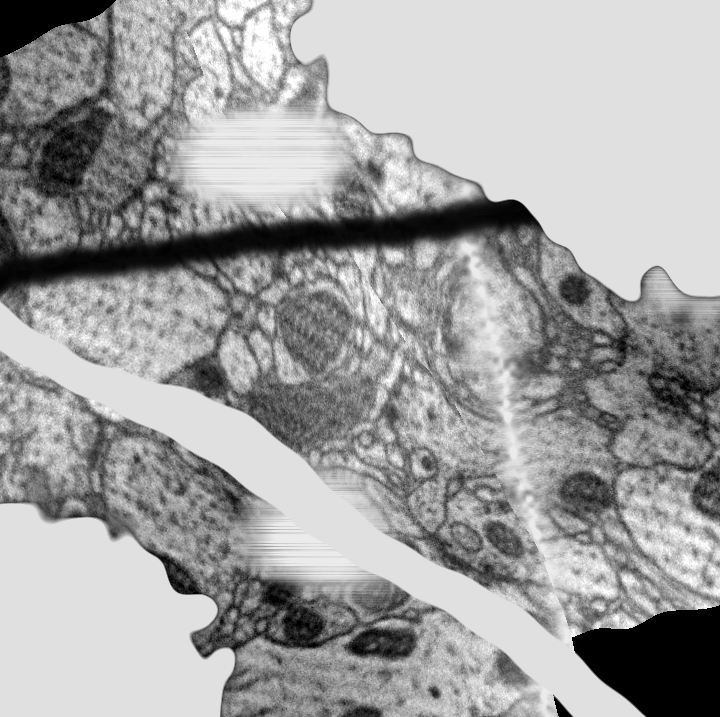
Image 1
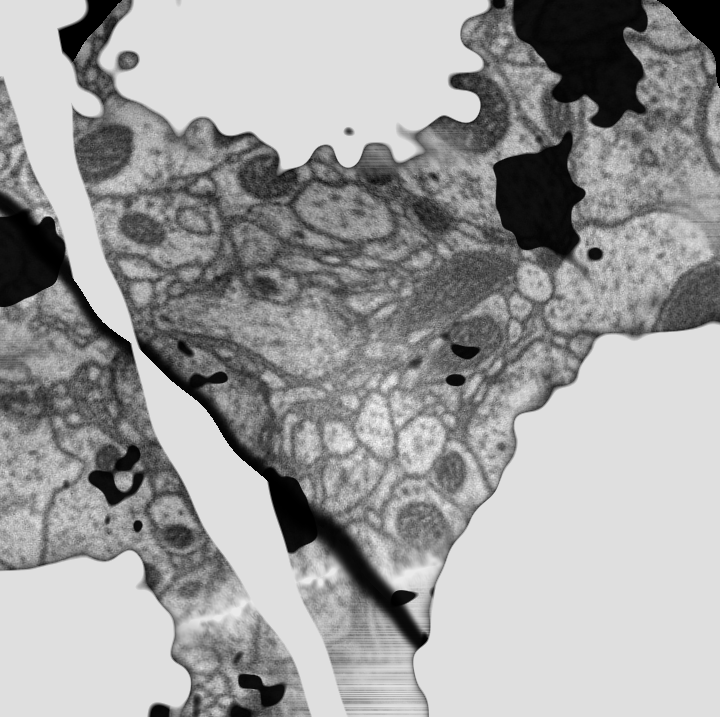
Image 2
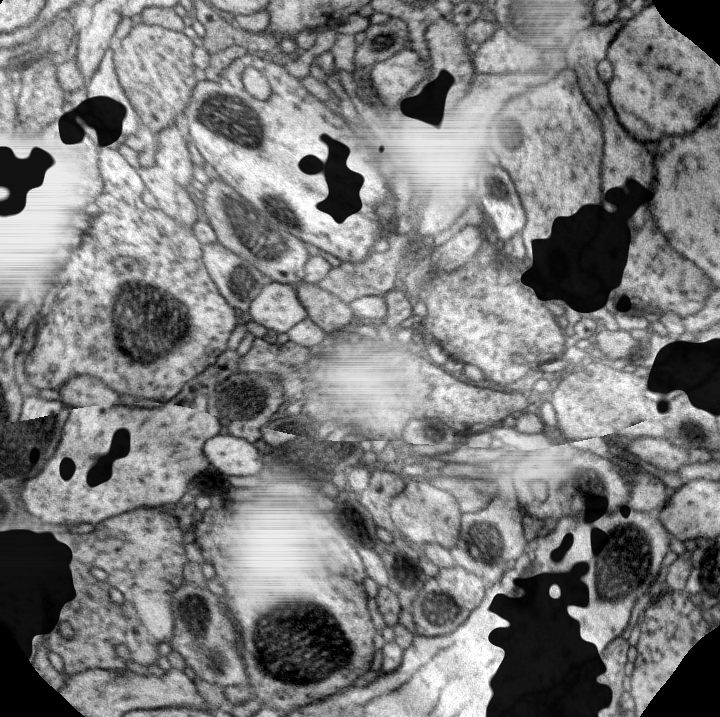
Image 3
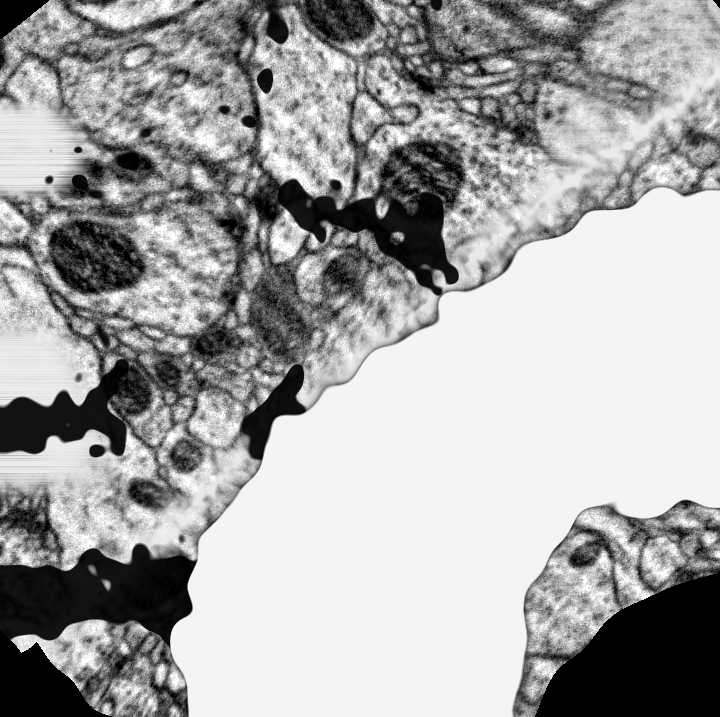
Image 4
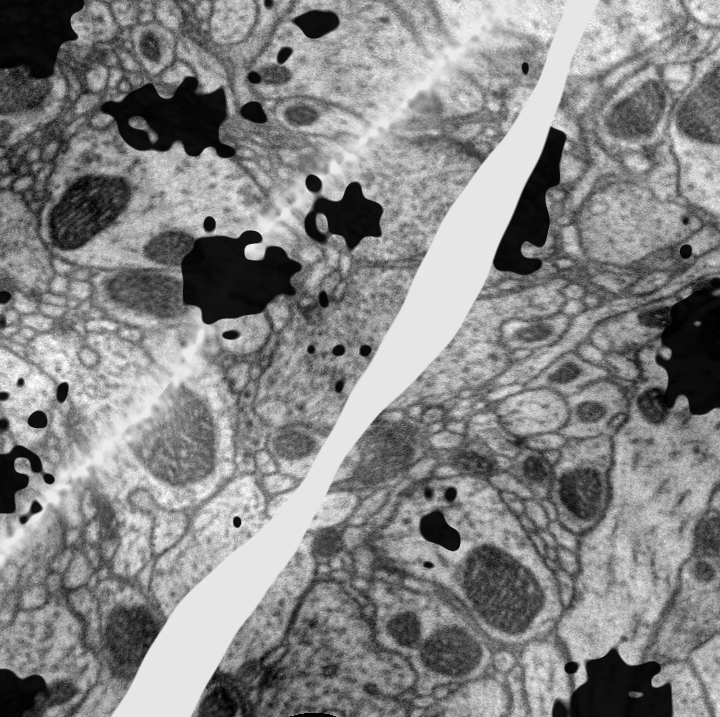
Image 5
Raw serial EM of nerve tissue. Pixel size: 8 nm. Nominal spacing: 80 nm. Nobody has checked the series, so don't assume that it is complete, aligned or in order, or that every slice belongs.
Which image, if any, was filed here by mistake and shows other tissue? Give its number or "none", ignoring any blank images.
none

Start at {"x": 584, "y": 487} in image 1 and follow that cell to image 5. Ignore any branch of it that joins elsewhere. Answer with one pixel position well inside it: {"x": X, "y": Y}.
{"x": 626, "y": 223}

